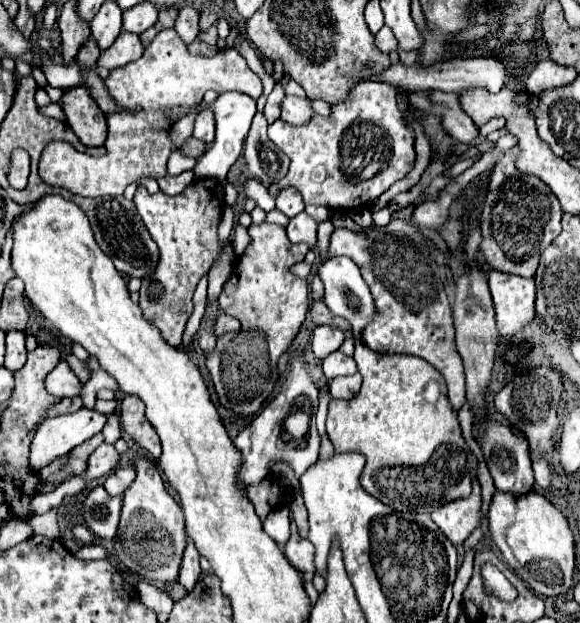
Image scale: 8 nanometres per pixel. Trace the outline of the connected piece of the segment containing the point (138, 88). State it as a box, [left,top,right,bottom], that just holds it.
[39,29,263,197]

